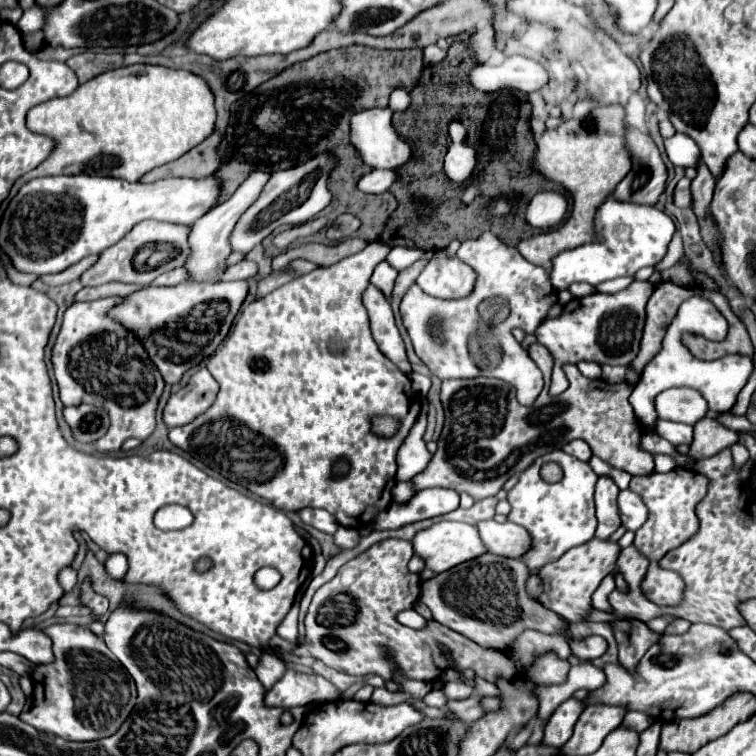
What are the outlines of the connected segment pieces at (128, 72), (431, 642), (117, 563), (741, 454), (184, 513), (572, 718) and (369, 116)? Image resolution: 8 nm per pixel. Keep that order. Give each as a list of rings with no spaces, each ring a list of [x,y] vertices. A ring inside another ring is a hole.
[[[132,64],[104,72],[64,98],[46,100],[28,110],[26,128],[54,140],[50,156],[16,180],[14,190],[32,178],[56,174],[114,176],[138,182],[148,170],[162,166],[212,132],[214,98],[200,76],[164,66]]]
[[[388,538],[346,562],[330,582],[318,588],[312,598],[304,620],[304,650],[312,658],[322,660],[326,666],[354,676],[378,674],[384,680],[390,680],[392,664],[396,664],[410,678],[424,682],[434,682],[448,668],[472,668],[488,682],[496,682],[498,676],[512,678],[516,674],[516,666],[508,654],[482,648],[448,626],[426,626],[422,630],[414,630],[396,620],[398,612],[414,608],[414,602],[420,596],[420,576],[408,570],[410,558],[412,544],[408,540]],[[442,646],[446,646],[448,654],[444,654]]]
[[[108,554],[106,562],[104,562],[104,568],[106,572],[114,578],[114,580],[120,580],[126,570],[128,570],[128,562],[126,562],[126,556],[124,554]]]
[[[736,443],[731,446],[731,452],[733,456],[734,466],[738,469],[744,465],[750,458],[749,452],[745,446],[740,443]]]
[[[176,504],[160,508],[154,516],[154,524],[160,530],[182,530],[182,528],[188,528],[192,524],[192,520],[194,520],[192,512],[184,506],[176,506]]]
[[[574,698],[562,702],[558,706],[558,710],[554,712],[554,716],[550,718],[550,722],[546,724],[542,744],[562,748],[568,742],[568,738],[572,736],[572,728],[574,728],[582,710],[584,710],[584,706]]]
[[[390,108],[362,110],[350,118],[350,144],[360,152],[362,162],[374,169],[396,169],[412,156],[412,146],[392,128]]]

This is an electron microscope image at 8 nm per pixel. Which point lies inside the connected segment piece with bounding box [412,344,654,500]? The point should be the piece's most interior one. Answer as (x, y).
(487, 437)

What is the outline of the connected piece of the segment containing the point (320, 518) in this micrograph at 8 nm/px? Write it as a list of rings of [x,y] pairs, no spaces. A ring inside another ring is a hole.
[[[302,508],[302,510],[298,510],[298,516],[304,524],[314,526],[316,530],[322,530],[328,534],[334,534],[338,528],[338,522],[332,518],[332,514],[328,514],[326,510],[320,510],[320,508]]]

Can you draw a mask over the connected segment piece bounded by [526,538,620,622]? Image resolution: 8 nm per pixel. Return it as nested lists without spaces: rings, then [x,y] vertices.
[[[592,538],[590,542],[582,546],[574,546],[556,562],[550,562],[548,566],[542,566],[540,570],[532,570],[526,582],[526,588],[530,596],[542,606],[546,606],[548,610],[560,614],[568,622],[582,622],[582,618],[592,608],[592,602],[590,602],[592,592],[598,588],[598,584],[602,582],[606,574],[616,570],[618,554],[620,554],[620,546],[616,542]]]

